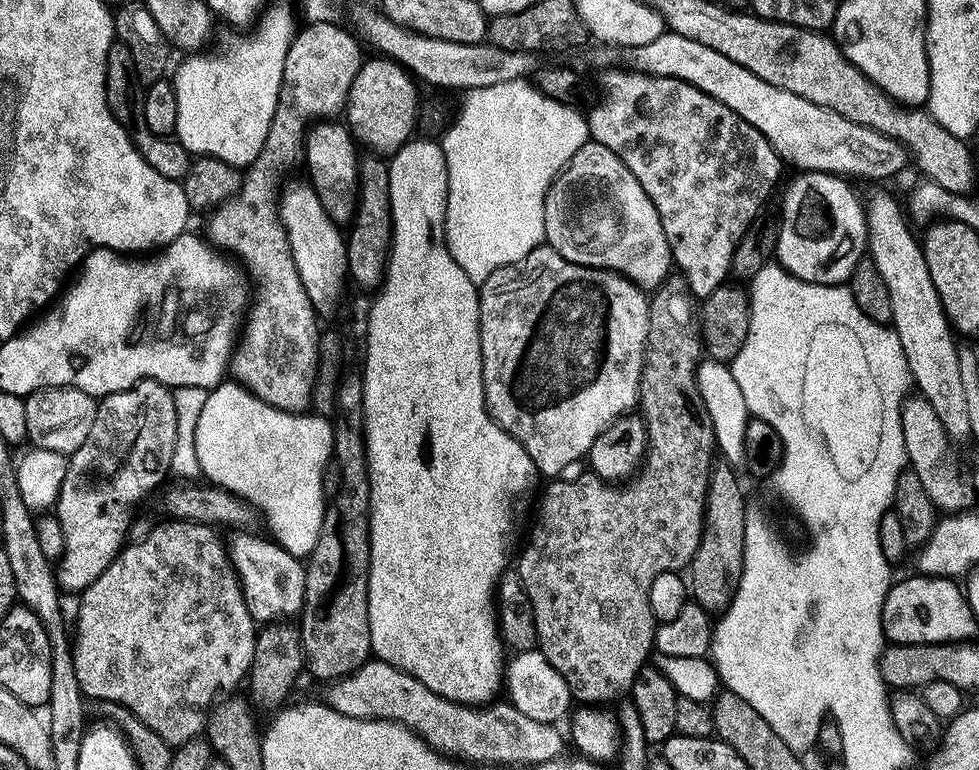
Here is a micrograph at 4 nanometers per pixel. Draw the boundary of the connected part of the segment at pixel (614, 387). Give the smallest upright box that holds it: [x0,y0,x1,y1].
[479,246,648,478]

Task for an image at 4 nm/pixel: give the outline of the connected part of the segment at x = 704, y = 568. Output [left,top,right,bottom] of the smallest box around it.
[690,466,749,614]

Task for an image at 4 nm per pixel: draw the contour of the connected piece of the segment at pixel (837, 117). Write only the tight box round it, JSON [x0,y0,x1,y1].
[630,30,910,180]

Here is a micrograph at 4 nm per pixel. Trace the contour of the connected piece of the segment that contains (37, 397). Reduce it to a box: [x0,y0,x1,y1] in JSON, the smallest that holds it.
[23,386,97,457]

